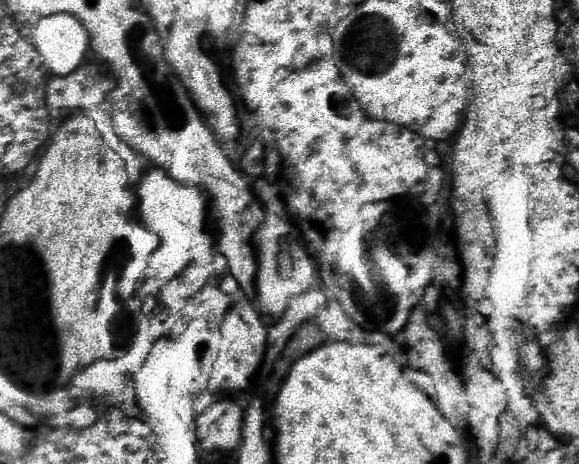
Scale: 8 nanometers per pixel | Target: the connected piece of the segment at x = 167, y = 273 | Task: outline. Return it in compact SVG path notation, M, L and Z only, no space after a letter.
M151 167L137 185L137 215L145 229L159 235L159 247L149 255L149 269L159 283L181 273L187 263L199 261L213 249L213 235L207 229L207 193L201 185L175 179L165 167Z

